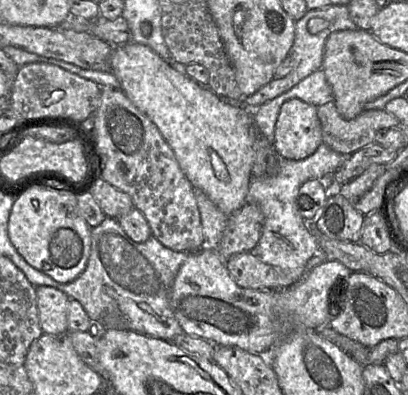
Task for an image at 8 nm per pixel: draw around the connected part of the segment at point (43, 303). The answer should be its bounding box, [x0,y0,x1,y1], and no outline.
[36,287,69,335]

